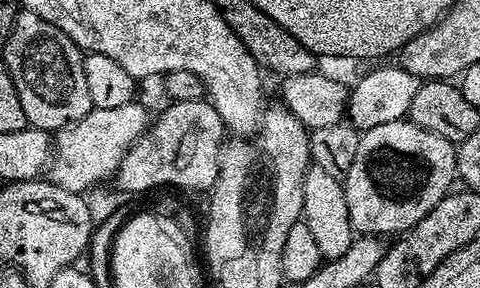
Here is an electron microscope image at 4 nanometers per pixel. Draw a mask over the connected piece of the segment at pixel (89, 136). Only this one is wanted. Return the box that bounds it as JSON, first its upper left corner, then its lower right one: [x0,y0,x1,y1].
[48,100,148,195]

